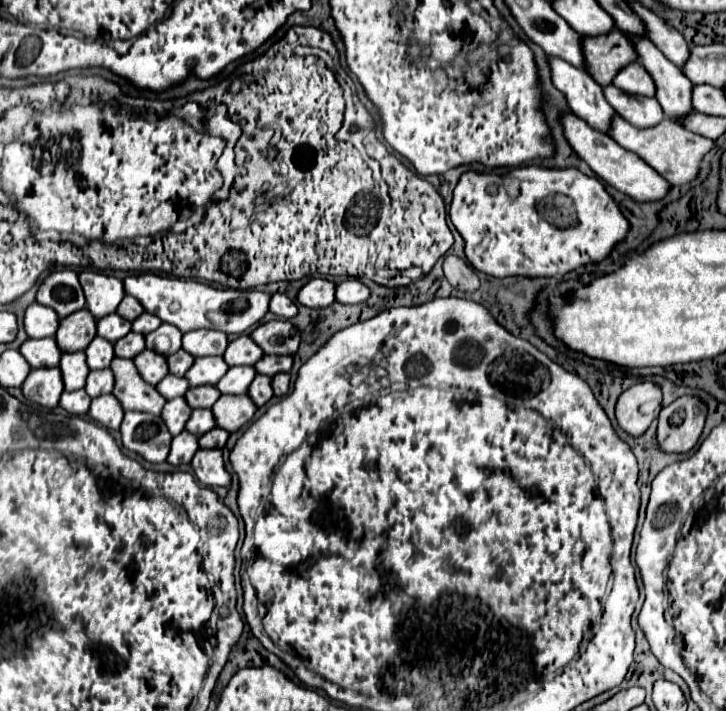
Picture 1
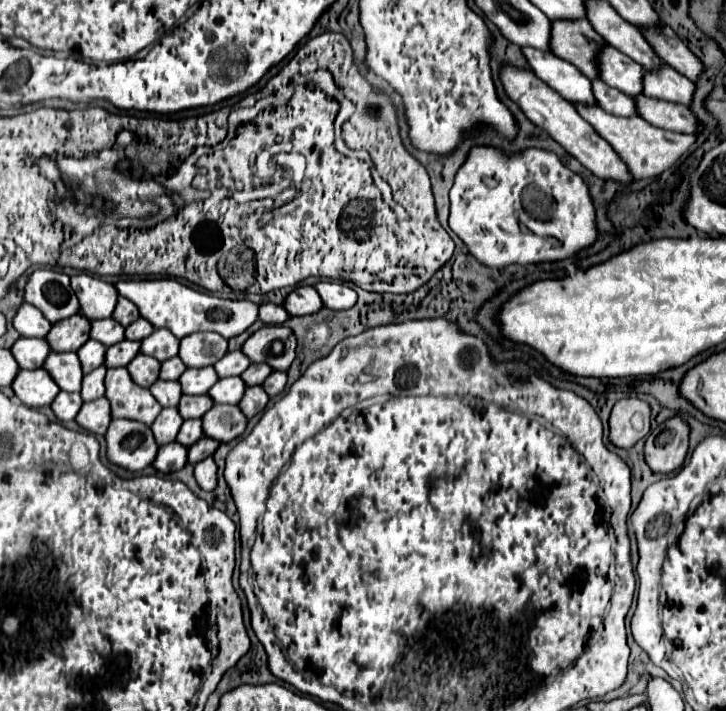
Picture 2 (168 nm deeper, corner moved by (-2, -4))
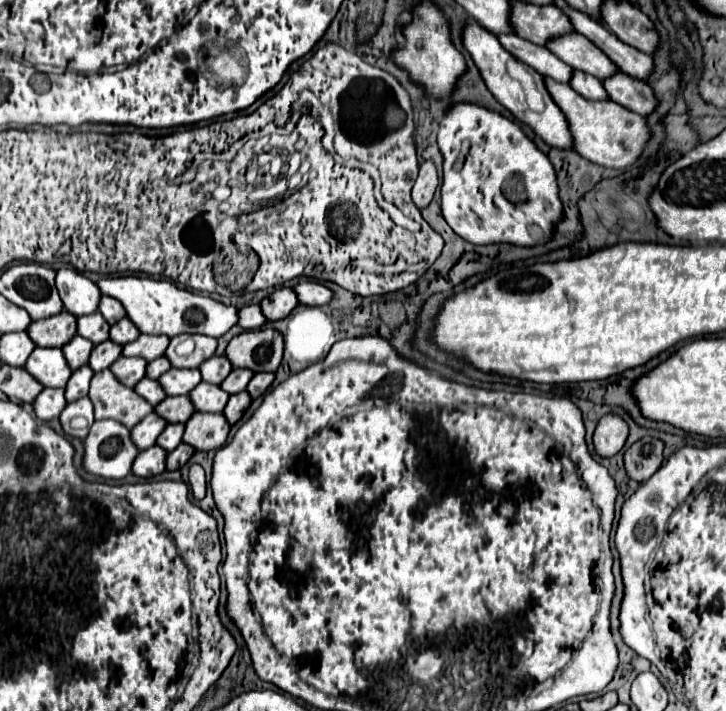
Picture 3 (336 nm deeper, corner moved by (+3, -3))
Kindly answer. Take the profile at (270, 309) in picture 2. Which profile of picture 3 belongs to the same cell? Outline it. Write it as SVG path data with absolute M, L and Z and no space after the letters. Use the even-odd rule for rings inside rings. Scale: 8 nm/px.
M250 304L240 308L238 312L238 324L244 330L254 330L254 328L262 328L268 322L268 318L262 314L262 308L258 304Z

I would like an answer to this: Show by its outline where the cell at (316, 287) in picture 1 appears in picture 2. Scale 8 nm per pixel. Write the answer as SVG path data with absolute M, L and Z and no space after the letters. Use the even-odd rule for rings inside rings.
M301 285L301 287L295 287L287 297L285 297L285 303L283 303L285 311L291 315L291 317L301 317L301 315L311 315L311 313L317 313L323 303L317 295L317 291L309 285Z

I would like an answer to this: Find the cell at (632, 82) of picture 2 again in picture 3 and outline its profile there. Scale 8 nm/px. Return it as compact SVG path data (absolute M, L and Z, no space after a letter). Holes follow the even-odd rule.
M566 34L566 38L560 38L558 42L552 42L548 46L552 54L556 54L562 62L572 66L574 70L586 72L596 76L598 80L610 78L610 74L618 74L620 68L586 36L582 34Z

